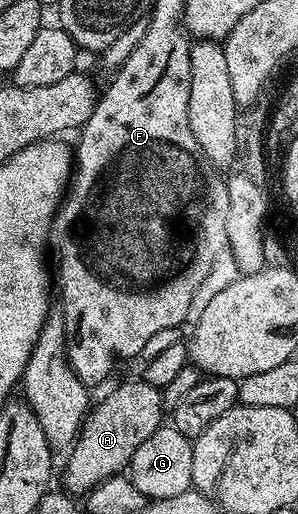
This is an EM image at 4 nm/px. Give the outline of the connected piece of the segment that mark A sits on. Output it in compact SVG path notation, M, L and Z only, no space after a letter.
M142 378L118 385L97 408L95 405L89 411L76 443L71 445L67 453L68 465L64 468L63 491L80 498L106 478L121 475L134 458L134 450L138 450L138 446L142 446L150 434L160 429L163 416L165 419L166 409L161 389Z

